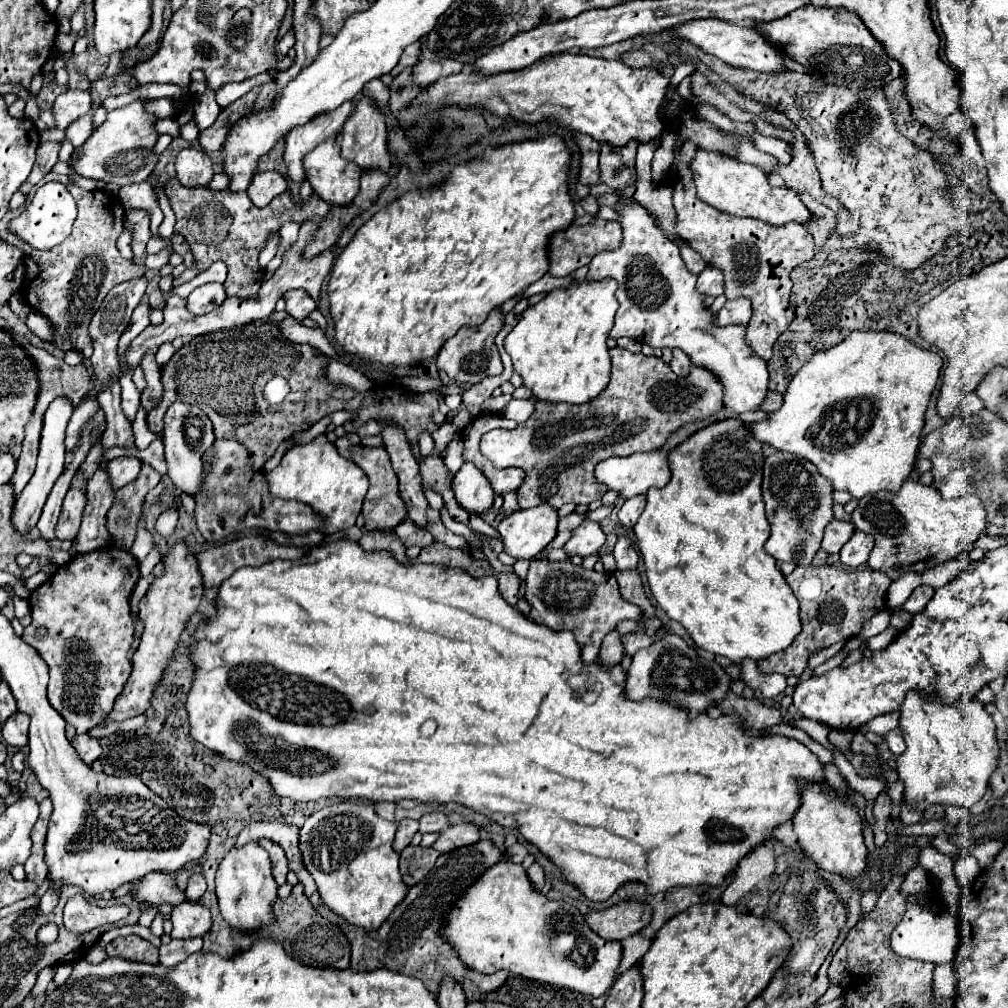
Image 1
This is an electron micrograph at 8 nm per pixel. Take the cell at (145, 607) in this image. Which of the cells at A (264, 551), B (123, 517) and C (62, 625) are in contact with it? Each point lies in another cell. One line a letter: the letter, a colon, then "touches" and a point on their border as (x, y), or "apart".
A: touches (200, 575)
B: apart
C: touches (119, 693)

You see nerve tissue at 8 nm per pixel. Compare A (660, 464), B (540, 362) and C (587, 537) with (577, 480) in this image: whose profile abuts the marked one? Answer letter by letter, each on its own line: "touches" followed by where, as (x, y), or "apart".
A: touches (619, 456)
B: touches (593, 397)
C: apart

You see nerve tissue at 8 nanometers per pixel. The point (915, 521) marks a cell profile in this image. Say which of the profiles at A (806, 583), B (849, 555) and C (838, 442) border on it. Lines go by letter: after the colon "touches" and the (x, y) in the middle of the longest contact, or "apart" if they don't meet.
A: touches (880, 571)
B: touches (873, 542)
C: touches (886, 490)

